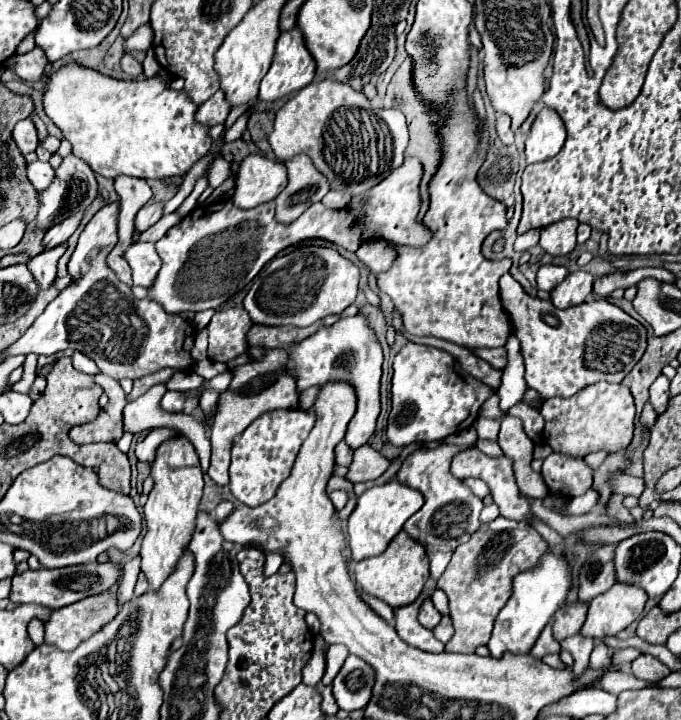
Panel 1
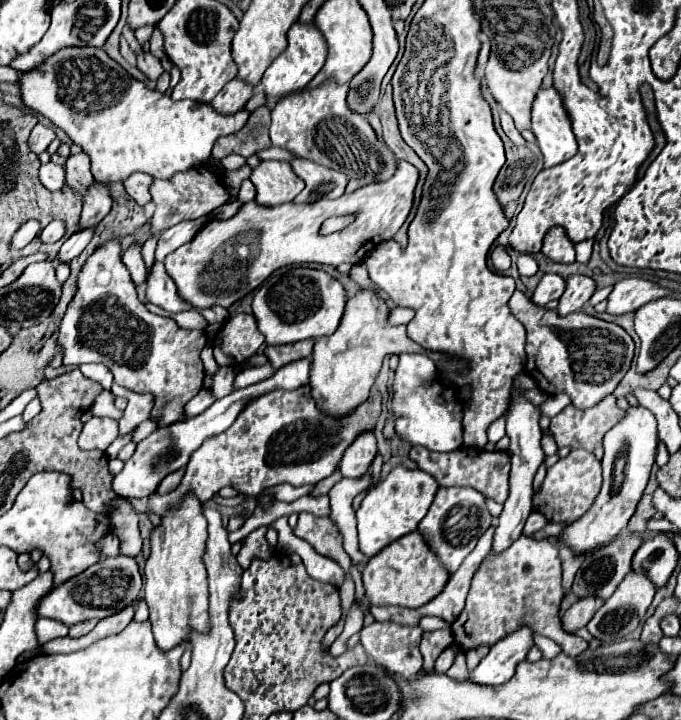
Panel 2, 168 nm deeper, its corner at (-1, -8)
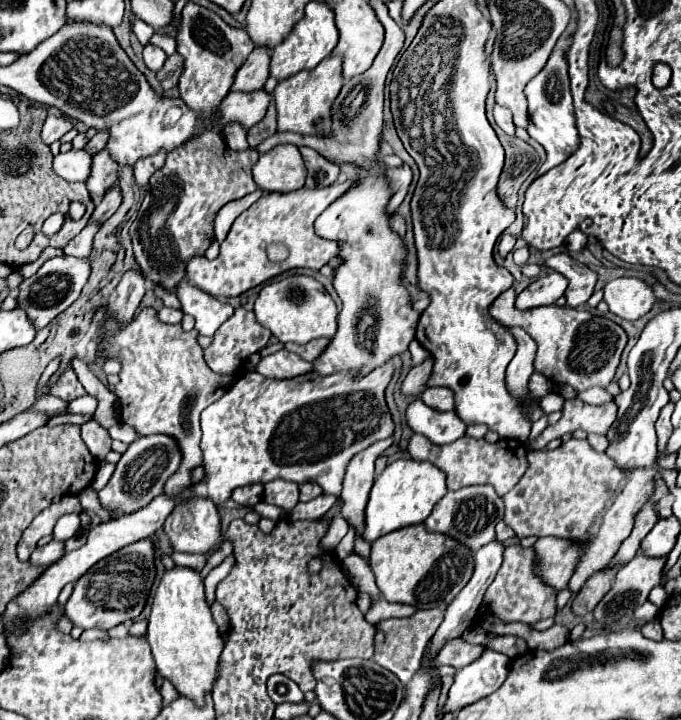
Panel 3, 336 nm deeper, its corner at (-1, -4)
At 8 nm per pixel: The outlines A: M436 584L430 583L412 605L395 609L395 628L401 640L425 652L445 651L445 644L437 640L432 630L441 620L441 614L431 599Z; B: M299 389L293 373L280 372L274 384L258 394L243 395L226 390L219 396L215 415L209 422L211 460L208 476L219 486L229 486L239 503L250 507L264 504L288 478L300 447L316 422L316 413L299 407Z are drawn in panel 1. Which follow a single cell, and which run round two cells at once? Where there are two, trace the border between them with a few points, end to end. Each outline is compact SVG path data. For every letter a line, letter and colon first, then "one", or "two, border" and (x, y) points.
A: two, border (430, 597), (427, 596), (420, 603), (416, 617), (422, 625), (431, 630)
B: two, border (299, 407), (277, 407), (265, 411), (234, 440), (230, 449), (227, 485)

